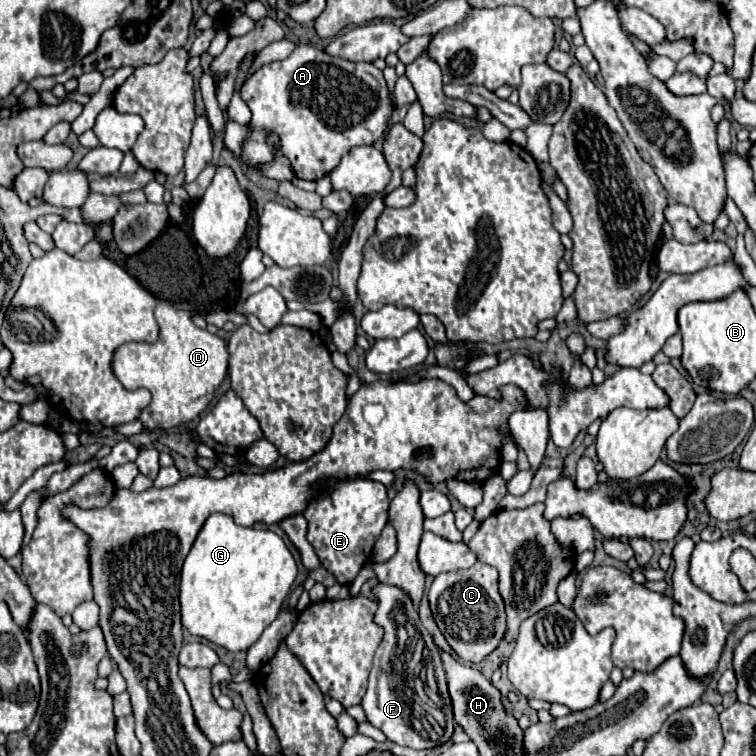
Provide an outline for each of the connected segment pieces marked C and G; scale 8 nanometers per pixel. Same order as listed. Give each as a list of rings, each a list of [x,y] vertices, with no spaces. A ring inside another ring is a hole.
[[[476,562],[468,570],[444,572],[434,578],[428,600],[438,628],[462,660],[476,664],[500,644],[506,630],[506,612],[498,592],[496,568],[484,562]]]
[[[212,514],[184,560],[180,580],[182,626],[230,652],[244,652],[276,620],[296,574],[296,562],[278,534],[268,528],[244,528],[232,516]]]

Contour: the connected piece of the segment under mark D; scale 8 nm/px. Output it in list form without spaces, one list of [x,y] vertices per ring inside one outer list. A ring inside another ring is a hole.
[[[158,302],[154,310],[160,326],[160,338],[154,344],[124,344],[116,350],[112,370],[124,388],[148,388],[152,402],[142,410],[140,422],[148,430],[170,430],[174,426],[192,422],[212,402],[216,390],[228,374],[228,344],[218,334],[196,328],[190,316],[176,310],[171,302]]]

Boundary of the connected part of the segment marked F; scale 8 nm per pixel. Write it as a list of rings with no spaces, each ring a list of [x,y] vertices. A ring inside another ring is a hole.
[[[378,584],[374,594],[378,598],[376,622],[386,634],[376,650],[368,690],[362,698],[366,718],[372,726],[380,728],[388,740],[400,746],[420,750],[448,742],[454,732],[454,720],[438,648],[430,632],[422,626],[416,614],[418,608],[400,588]]]

